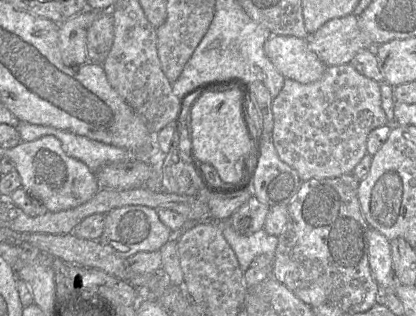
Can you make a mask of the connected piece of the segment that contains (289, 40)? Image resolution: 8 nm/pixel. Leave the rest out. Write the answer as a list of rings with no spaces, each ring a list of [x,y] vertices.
[[[272,35],[266,41],[264,51],[285,78],[303,84],[319,80],[327,68],[310,49],[307,38]]]

